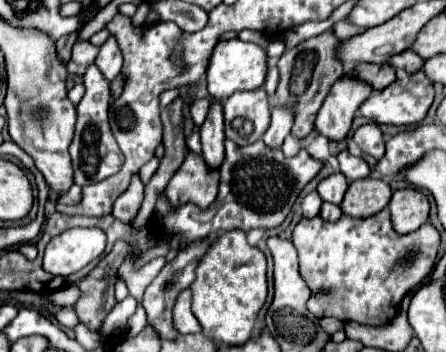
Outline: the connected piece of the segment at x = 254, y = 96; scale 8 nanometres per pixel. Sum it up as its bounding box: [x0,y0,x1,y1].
[225,89,269,143]

